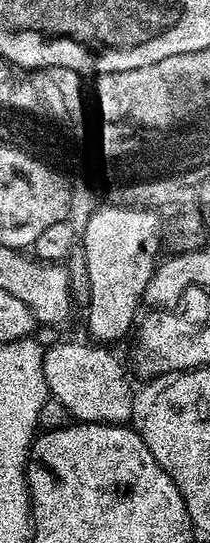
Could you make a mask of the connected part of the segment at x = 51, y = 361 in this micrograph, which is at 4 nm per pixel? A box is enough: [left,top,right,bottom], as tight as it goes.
[44,342,133,425]

